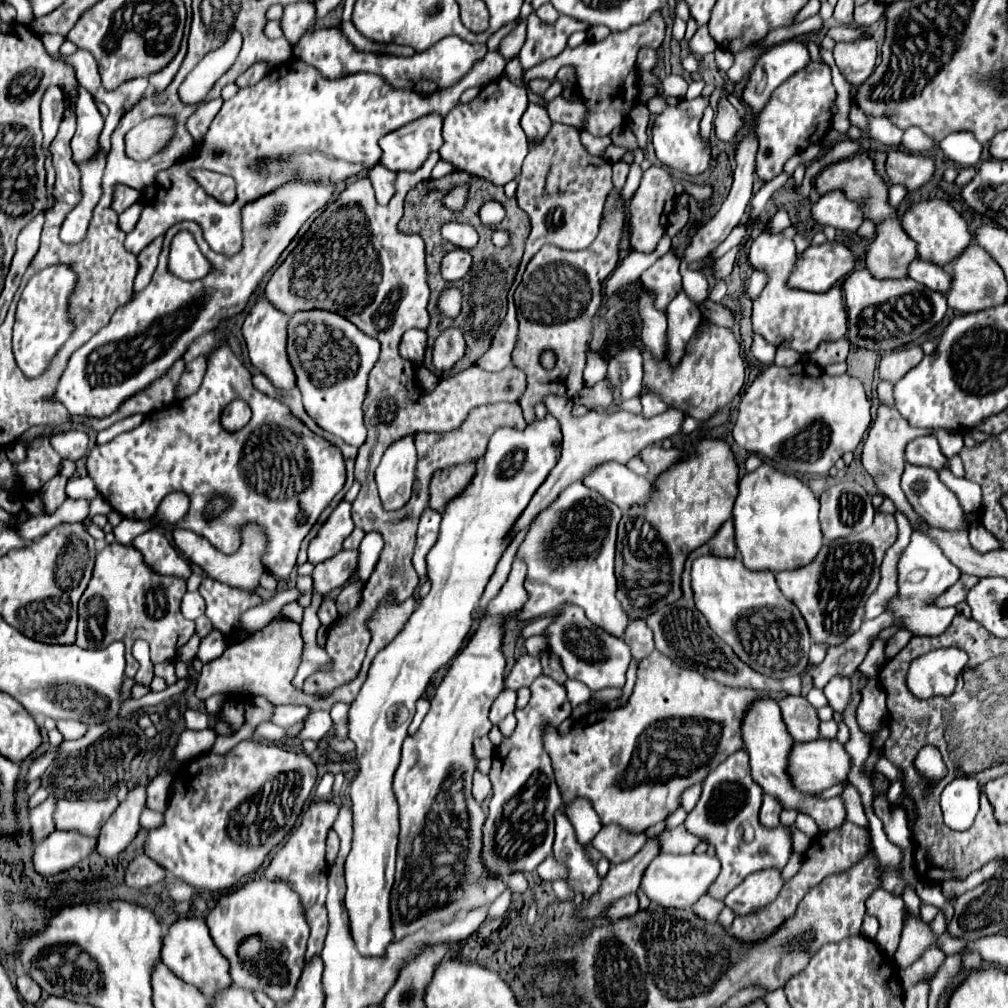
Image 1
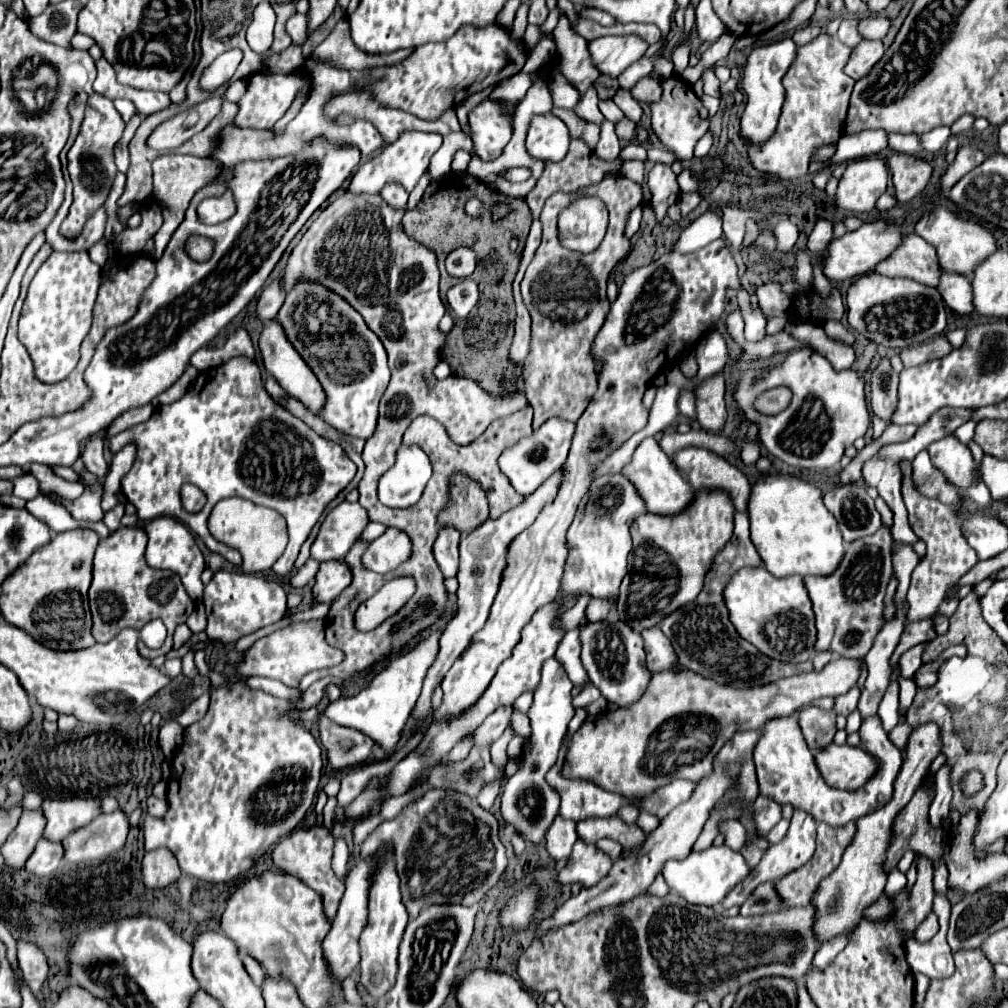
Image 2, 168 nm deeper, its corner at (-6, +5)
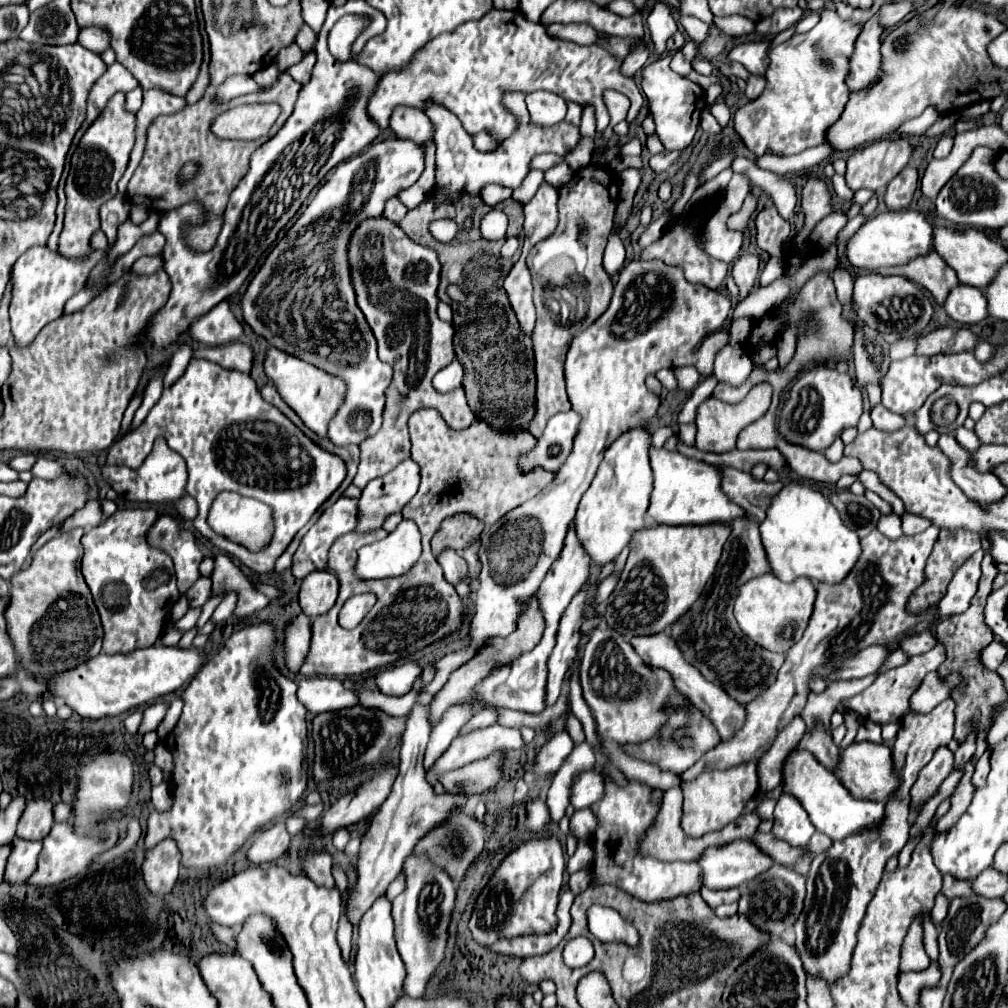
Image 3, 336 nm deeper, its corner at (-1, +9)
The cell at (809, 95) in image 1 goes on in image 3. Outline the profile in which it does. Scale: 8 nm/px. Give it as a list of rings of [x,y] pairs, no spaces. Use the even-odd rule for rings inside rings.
[[[824,8],[820,14],[820,22],[806,34],[794,34],[788,42],[776,46],[770,52],[770,66],[766,70],[766,90],[752,102],[748,102],[734,116],[734,128],[742,136],[748,150],[756,156],[762,154],[778,154],[790,156],[800,154],[806,148],[820,146],[826,142],[824,134],[836,118],[840,118],[846,102],[848,102],[848,86],[844,84],[850,72],[850,56],[854,52],[854,42],[860,36],[862,26],[842,20],[834,8]]]

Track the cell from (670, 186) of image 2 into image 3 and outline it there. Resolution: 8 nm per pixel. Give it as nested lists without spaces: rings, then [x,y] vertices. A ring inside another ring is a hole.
[[[664,150],[660,154],[652,154],[650,156],[650,168],[654,172],[664,172],[670,164],[676,161],[678,158],[678,152],[672,152],[672,150]]]

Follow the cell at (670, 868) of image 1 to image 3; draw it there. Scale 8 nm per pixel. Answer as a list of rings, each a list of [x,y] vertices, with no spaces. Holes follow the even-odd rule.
[[[752,840],[730,842],[728,846],[720,846],[720,850],[706,850],[704,858],[700,858],[704,886],[710,890],[736,888],[760,876],[772,864],[772,856],[762,852]]]

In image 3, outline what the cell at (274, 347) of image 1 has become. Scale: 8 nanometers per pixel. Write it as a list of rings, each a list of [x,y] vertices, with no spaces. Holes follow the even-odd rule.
[[[276,348],[268,350],[266,362],[264,362],[266,376],[274,382],[276,390],[282,394],[282,400],[300,416],[300,420],[318,436],[328,436],[328,424],[336,416],[340,404],[346,398],[346,384],[342,378],[332,376],[304,360],[298,360],[290,354],[284,354]]]

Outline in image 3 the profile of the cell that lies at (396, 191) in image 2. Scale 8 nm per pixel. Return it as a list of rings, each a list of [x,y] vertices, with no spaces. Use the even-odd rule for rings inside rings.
[[[394,196],[388,200],[388,206],[384,210],[384,218],[388,218],[392,224],[398,226],[400,220],[406,216],[406,212],[408,212],[408,208],[402,202],[396,202],[396,196]]]

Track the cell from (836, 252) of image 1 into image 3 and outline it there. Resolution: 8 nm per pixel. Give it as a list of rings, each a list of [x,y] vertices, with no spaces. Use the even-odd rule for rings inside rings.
[[[918,210],[884,212],[868,218],[846,246],[846,258],[852,266],[862,270],[876,270],[884,266],[904,266],[912,258],[926,256],[934,250],[934,228]]]

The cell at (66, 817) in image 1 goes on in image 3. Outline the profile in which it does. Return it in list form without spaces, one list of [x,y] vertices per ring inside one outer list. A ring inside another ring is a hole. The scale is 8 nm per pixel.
[[[38,798],[26,804],[20,820],[16,836],[24,840],[44,840],[52,826],[52,802]]]

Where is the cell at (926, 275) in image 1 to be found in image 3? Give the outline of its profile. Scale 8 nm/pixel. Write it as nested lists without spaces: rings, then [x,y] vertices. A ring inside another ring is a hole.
[[[960,284],[944,302],[944,310],[956,322],[976,324],[988,318],[988,300],[980,288]]]

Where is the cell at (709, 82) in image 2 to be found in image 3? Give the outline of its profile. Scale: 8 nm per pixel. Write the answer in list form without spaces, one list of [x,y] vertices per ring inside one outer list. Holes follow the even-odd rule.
[[[682,14],[680,16],[680,22],[682,22],[682,26],[684,26],[684,30],[688,32],[688,36],[690,38],[694,38],[696,42],[702,42],[706,36],[708,36],[708,24],[706,22],[702,22],[700,18],[694,18],[694,16],[686,16],[686,14]]]

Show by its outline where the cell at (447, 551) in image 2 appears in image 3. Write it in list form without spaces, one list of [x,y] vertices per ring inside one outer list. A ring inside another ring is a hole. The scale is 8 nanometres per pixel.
[[[444,550],[444,554],[438,556],[438,562],[440,562],[442,570],[444,570],[444,578],[450,584],[458,584],[464,578],[468,582],[468,576],[470,576],[468,574],[468,562],[460,554],[456,554],[454,550]]]

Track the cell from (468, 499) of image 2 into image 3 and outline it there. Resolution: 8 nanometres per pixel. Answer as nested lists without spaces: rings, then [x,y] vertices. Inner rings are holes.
[[[454,514],[442,522],[440,530],[432,538],[432,552],[438,556],[442,550],[452,548],[456,552],[466,550],[474,544],[484,530],[484,524],[468,514]]]

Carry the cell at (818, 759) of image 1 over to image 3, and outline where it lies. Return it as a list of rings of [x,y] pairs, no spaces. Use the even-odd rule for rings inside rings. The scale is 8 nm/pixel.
[[[854,742],[854,744],[850,744],[842,752],[840,766],[836,768],[834,774],[850,790],[850,794],[860,798],[860,800],[872,800],[872,802],[886,804],[898,788],[898,776],[894,774],[892,750],[886,744],[874,744],[874,742]]]

